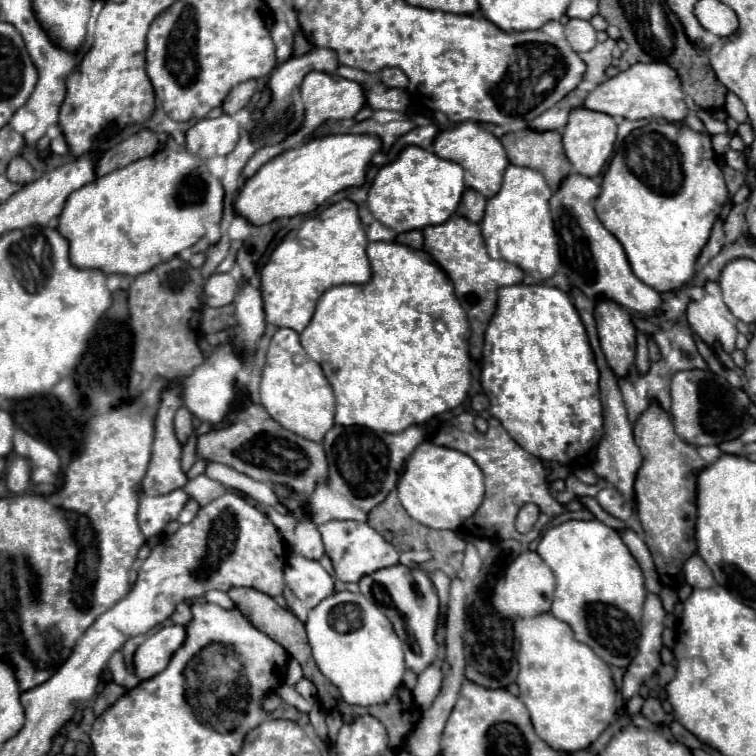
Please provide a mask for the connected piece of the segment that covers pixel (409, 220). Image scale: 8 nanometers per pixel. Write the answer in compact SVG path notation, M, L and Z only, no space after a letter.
M408 146L396 160L378 170L368 192L368 208L376 220L400 234L446 222L456 212L462 192L466 192L464 170L458 164L446 162L420 146Z

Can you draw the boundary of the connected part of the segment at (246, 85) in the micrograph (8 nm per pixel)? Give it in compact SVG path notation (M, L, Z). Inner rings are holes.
M248 80L238 84L236 88L232 88L232 92L228 94L228 98L222 104L222 110L226 114L236 114L238 110L246 108L252 104L252 98L256 96L256 80Z

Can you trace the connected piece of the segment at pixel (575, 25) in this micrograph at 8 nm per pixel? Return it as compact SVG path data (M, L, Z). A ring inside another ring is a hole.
M570 20L566 24L566 32L572 32L572 48L574 52L588 52L596 46L596 30L590 26L588 20Z

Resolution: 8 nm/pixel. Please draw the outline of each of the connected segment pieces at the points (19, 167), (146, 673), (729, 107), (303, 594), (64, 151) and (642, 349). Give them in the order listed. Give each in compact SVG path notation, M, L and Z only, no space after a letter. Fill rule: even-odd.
M16 156L16 158L10 162L8 170L6 170L6 178L8 178L10 182L14 182L14 184L24 186L24 184L28 184L28 182L34 180L34 168L32 168L22 156Z
M164 626L152 636L148 636L134 654L134 672L140 680L148 680L162 672L174 652L184 644L186 628L184 626Z
M726 94L726 104L724 104L724 110L730 118L734 118L736 122L744 122L746 120L746 112L740 104L740 100L734 96L734 94Z
M290 556L284 578L292 594L308 608L314 608L334 592L332 576L320 566L320 562L308 560L304 556Z
M58 136L56 140L52 140L52 142L50 142L50 152L52 152L54 156L68 156L68 154L70 154L68 144L66 144L64 136Z
M642 340L642 342L640 342L640 346L638 346L638 352L636 352L636 370L644 374L644 372L648 370L648 366L650 366L650 358L648 358L648 348L646 348L644 340Z

